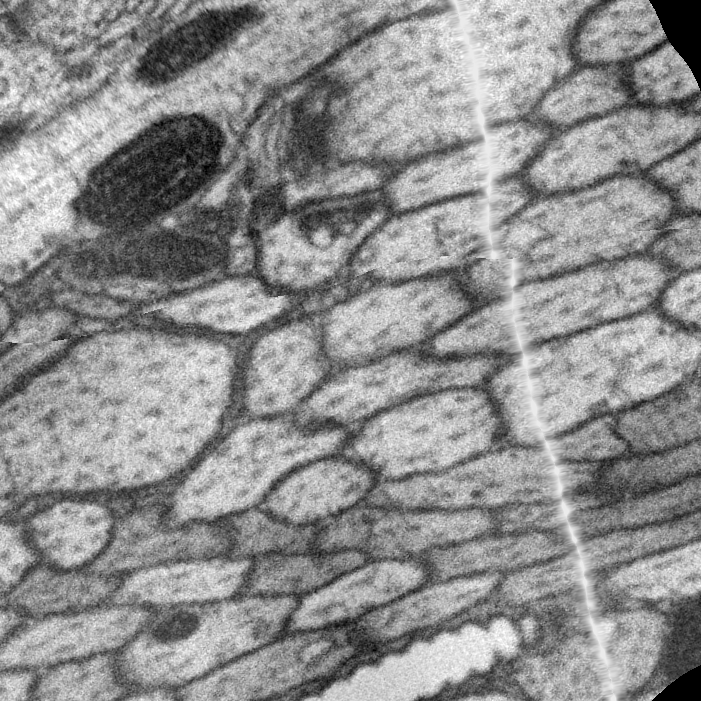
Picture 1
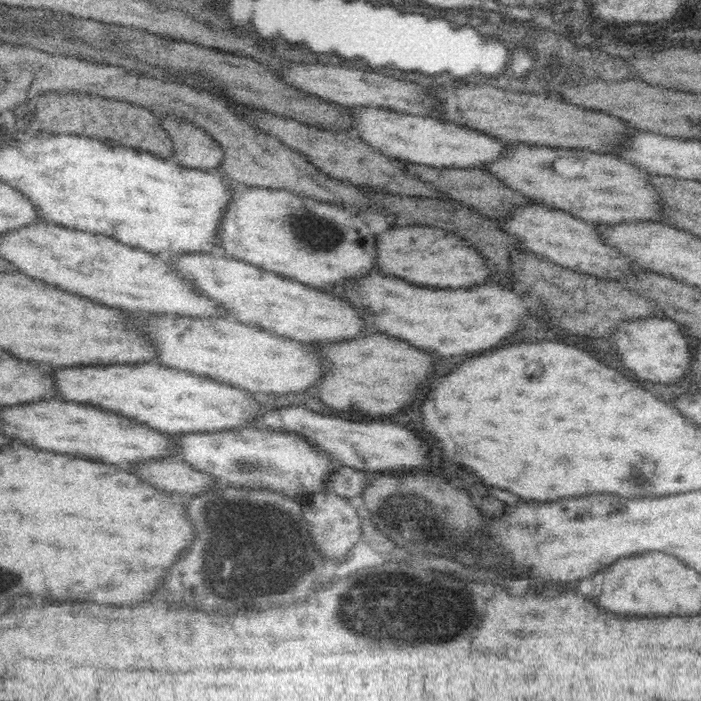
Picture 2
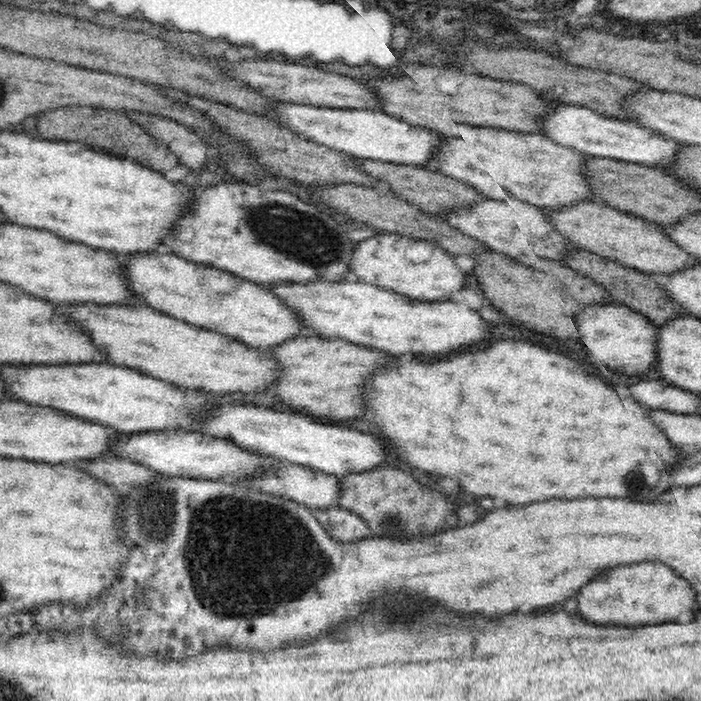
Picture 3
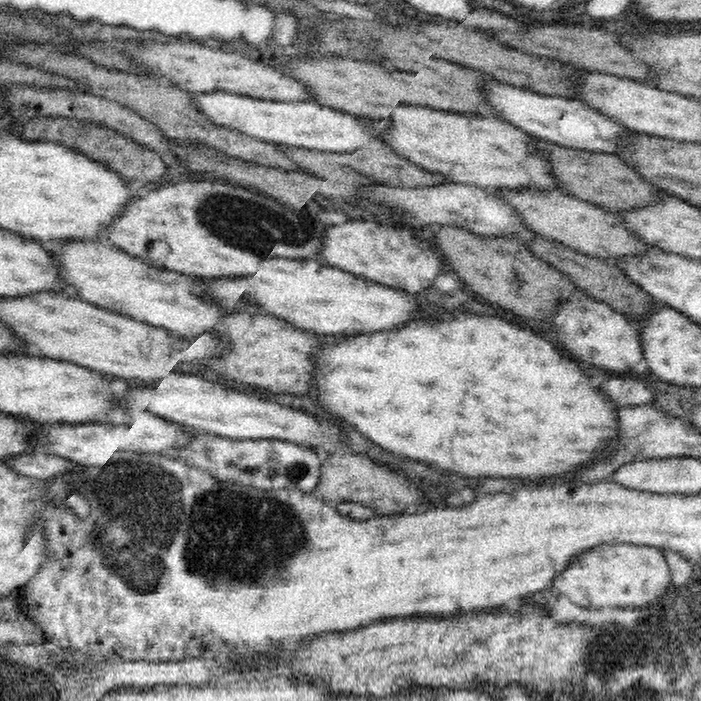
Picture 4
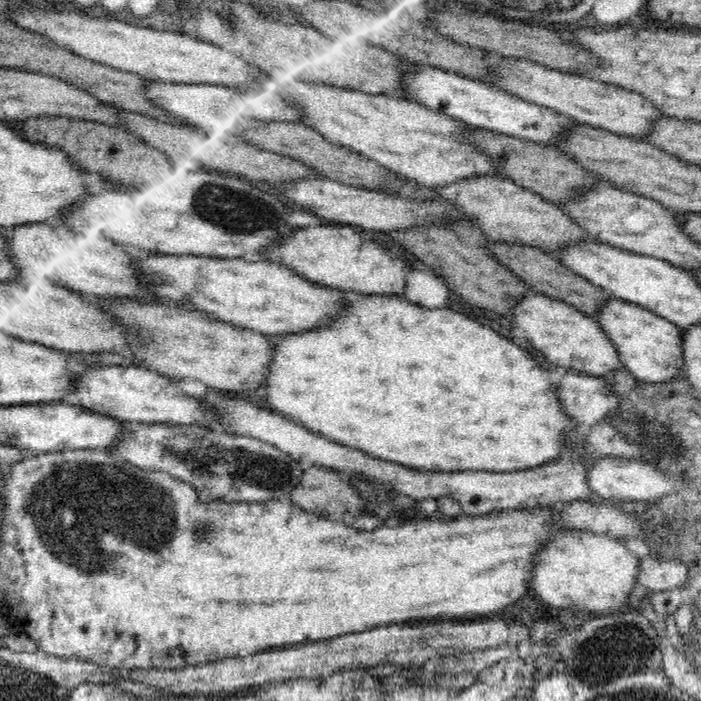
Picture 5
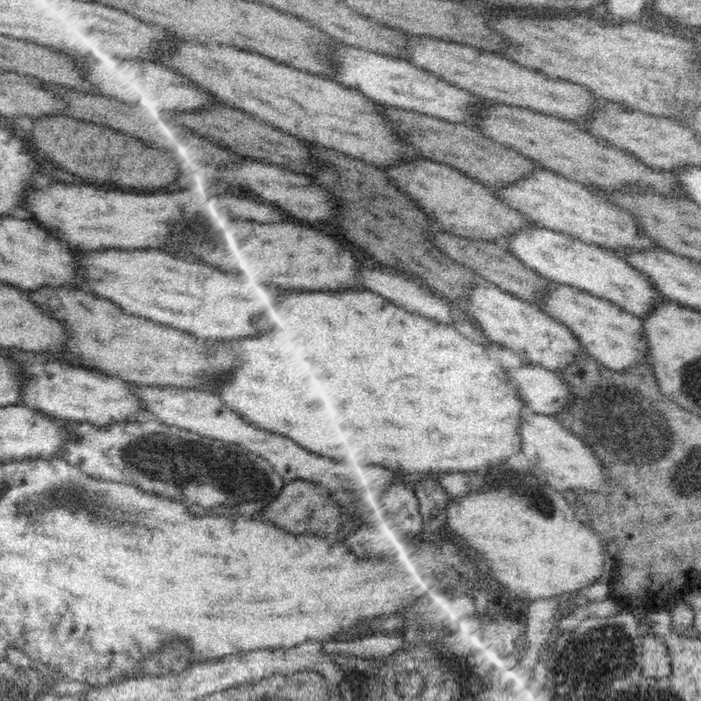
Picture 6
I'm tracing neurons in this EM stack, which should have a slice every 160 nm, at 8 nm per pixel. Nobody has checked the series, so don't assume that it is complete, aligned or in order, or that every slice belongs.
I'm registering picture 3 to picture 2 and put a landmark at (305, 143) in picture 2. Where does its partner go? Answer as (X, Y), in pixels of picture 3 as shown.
(310, 150)

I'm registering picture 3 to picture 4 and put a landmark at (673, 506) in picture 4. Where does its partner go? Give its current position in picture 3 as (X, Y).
(671, 522)

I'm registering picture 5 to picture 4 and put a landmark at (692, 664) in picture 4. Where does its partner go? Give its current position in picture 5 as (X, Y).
(690, 669)

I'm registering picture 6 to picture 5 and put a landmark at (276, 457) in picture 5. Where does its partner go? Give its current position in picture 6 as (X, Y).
(274, 466)

